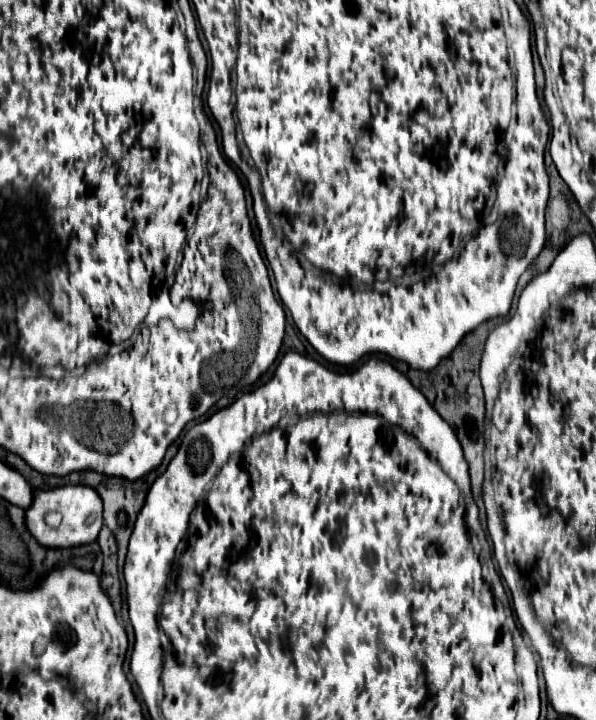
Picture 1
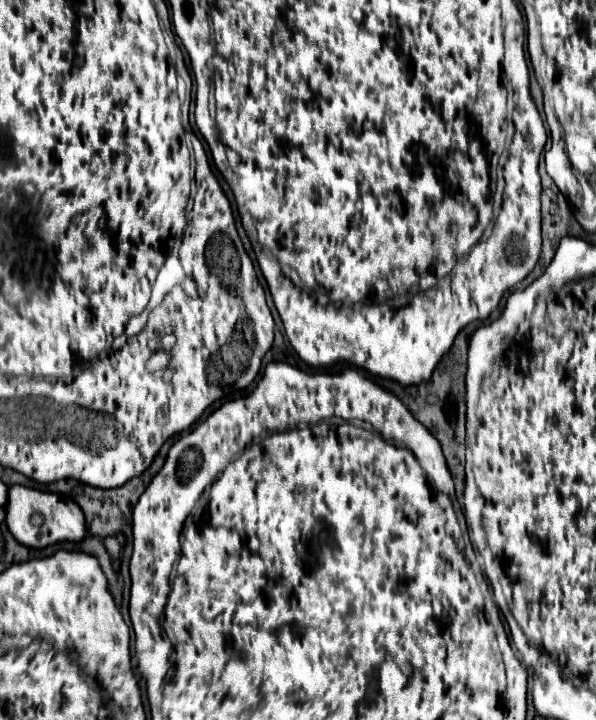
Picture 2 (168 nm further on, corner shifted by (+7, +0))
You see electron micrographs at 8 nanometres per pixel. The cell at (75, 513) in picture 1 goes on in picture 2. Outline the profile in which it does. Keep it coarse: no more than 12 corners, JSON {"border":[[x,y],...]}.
{"border":[[10,486],[6,526],[26,548],[86,536],[68,496]]}

